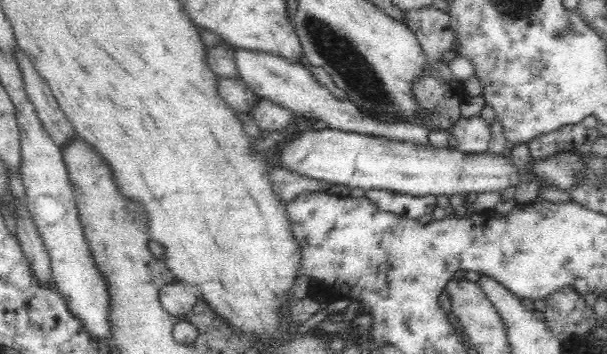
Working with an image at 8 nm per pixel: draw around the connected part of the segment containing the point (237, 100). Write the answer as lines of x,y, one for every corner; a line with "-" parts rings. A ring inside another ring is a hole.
217,75
216,87
221,99
235,112
249,114
260,99
258,95
255,95
249,89
240,77

